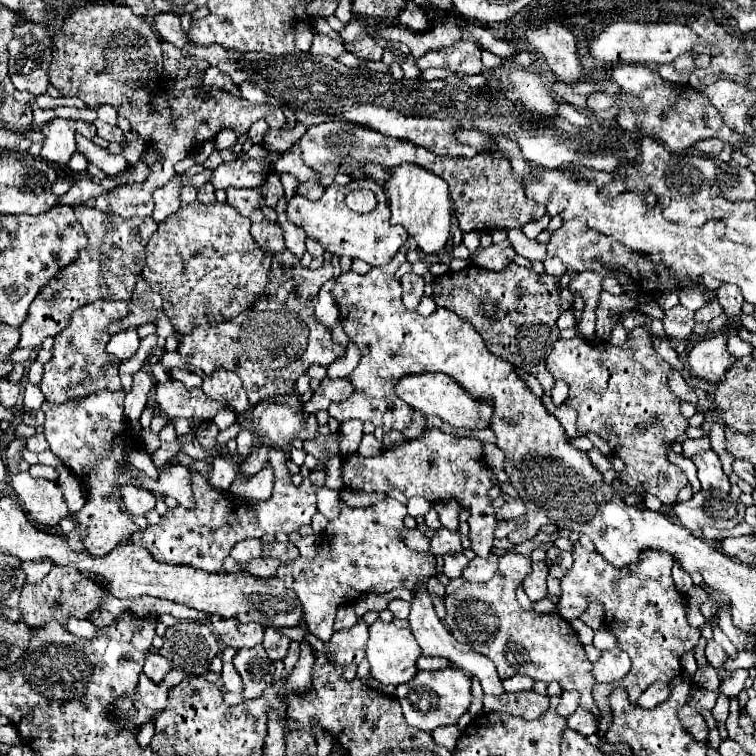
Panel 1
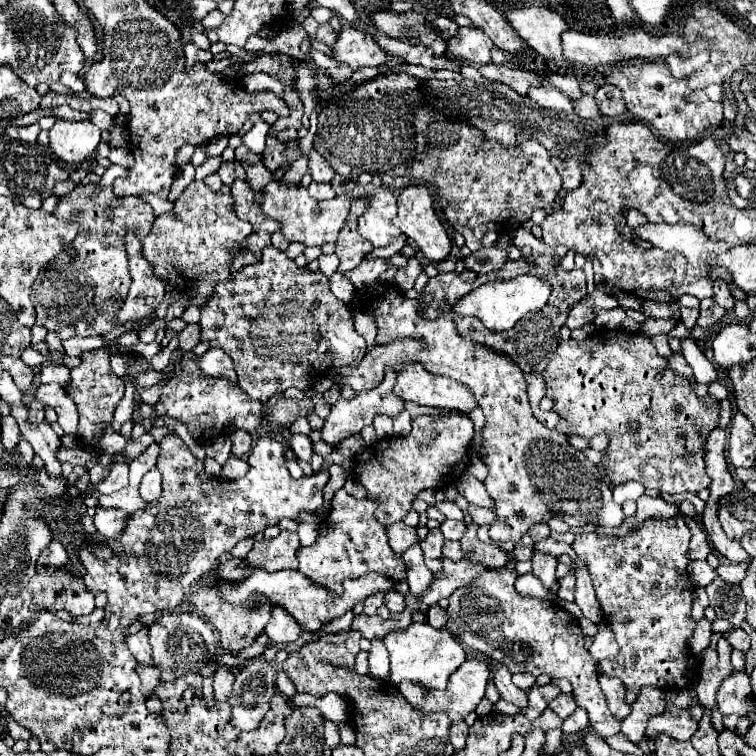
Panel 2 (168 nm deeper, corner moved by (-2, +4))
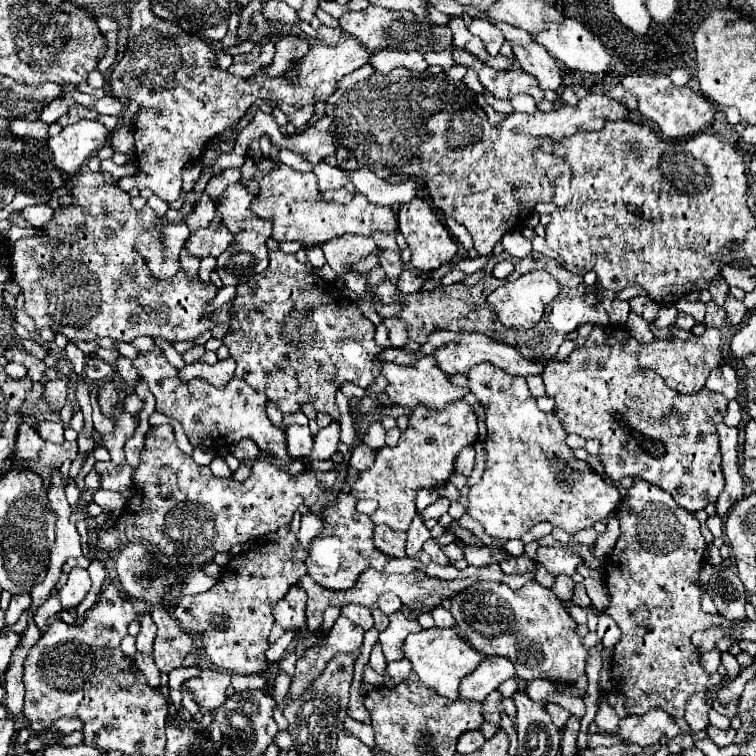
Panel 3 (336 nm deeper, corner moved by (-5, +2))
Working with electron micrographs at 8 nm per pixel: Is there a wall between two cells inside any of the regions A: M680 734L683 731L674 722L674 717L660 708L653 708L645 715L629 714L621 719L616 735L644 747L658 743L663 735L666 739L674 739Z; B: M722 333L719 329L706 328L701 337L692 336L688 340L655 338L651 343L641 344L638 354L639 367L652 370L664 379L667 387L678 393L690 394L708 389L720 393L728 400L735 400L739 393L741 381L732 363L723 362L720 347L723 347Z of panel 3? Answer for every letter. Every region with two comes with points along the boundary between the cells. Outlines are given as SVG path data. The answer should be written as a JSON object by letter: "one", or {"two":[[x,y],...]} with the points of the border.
{"A":"one","B":{"two":[[723,362],[709,371],[705,378],[705,387]]}}

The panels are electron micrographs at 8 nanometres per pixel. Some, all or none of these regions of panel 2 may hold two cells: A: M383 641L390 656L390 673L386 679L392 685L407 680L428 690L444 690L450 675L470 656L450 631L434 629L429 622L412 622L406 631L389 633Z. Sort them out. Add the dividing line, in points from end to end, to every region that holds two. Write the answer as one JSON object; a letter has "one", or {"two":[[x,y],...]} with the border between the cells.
{"A":"one"}

